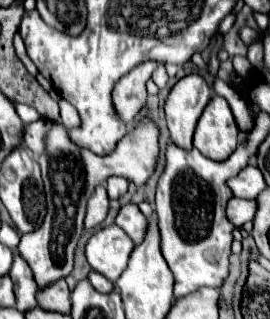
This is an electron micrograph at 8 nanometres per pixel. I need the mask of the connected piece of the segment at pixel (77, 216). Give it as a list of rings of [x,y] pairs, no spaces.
[[[142,118],[140,124],[130,128],[130,132],[118,142],[116,150],[110,156],[96,156],[88,150],[76,148],[68,140],[68,132],[62,124],[54,122],[48,140],[46,152],[38,158],[42,168],[42,180],[46,188],[46,206],[48,214],[42,228],[36,232],[24,234],[16,252],[30,266],[38,288],[46,288],[54,280],[68,276],[74,268],[74,250],[82,234],[82,222],[86,212],[86,200],[94,194],[94,188],[108,176],[124,176],[134,186],[144,186],[156,170],[158,164],[158,126],[152,118]]]

